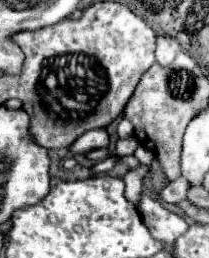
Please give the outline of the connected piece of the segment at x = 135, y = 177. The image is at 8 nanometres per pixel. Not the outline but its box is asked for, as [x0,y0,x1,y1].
[124,166,148,208]

